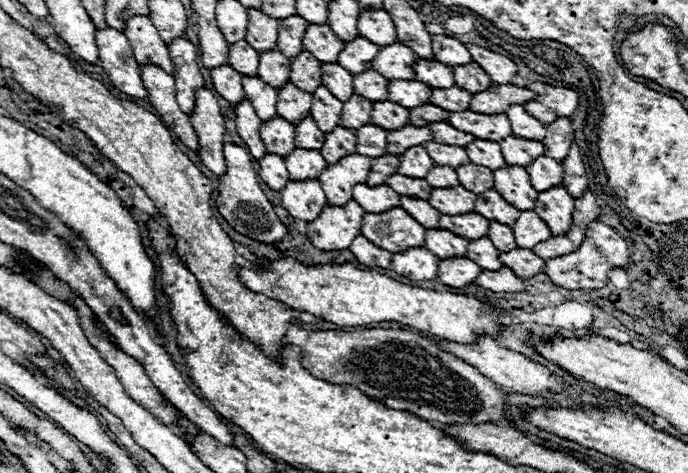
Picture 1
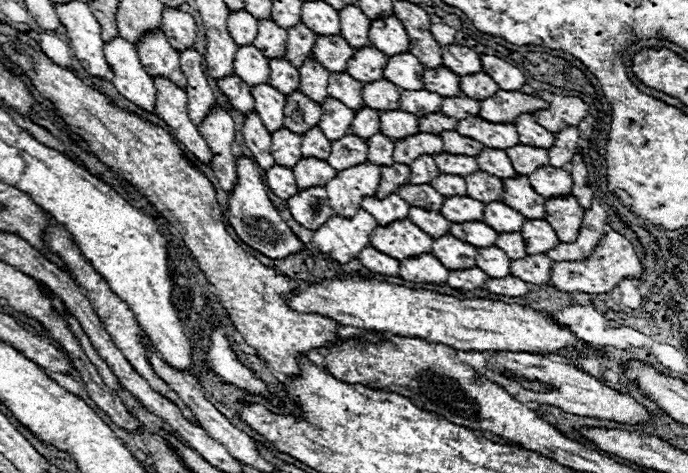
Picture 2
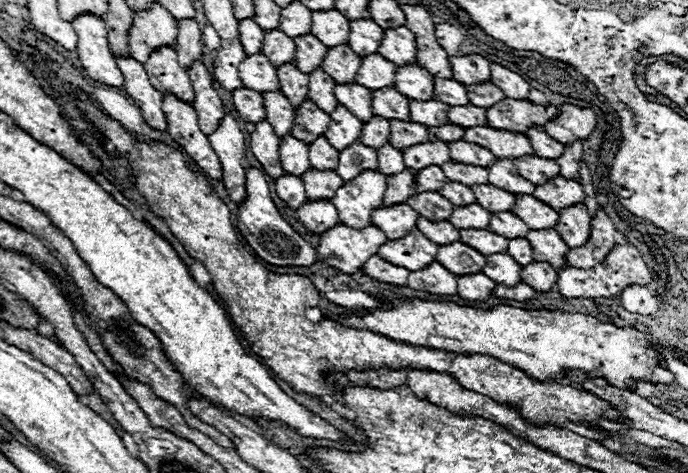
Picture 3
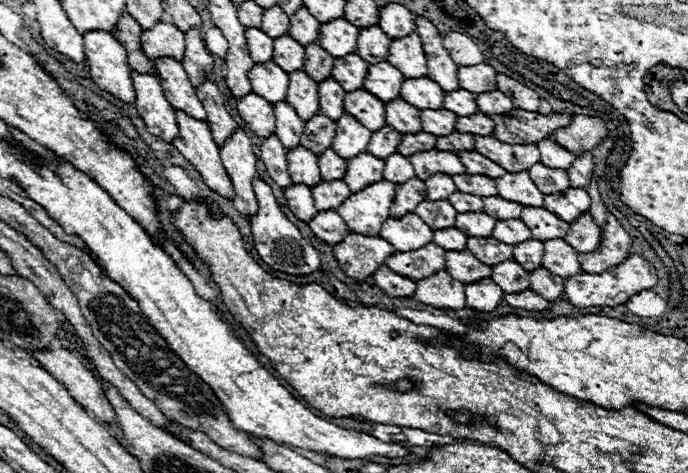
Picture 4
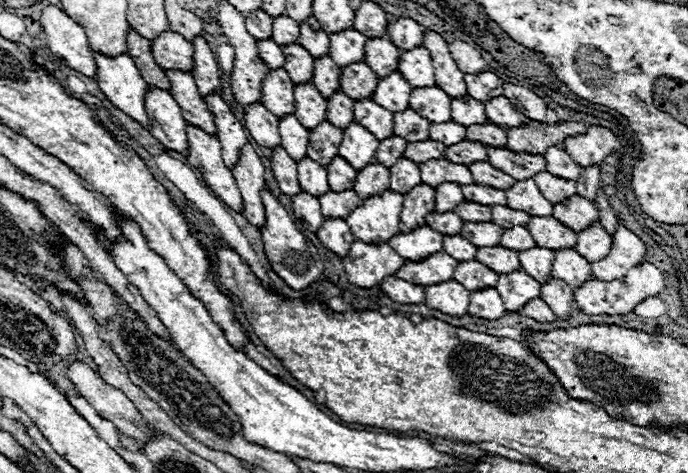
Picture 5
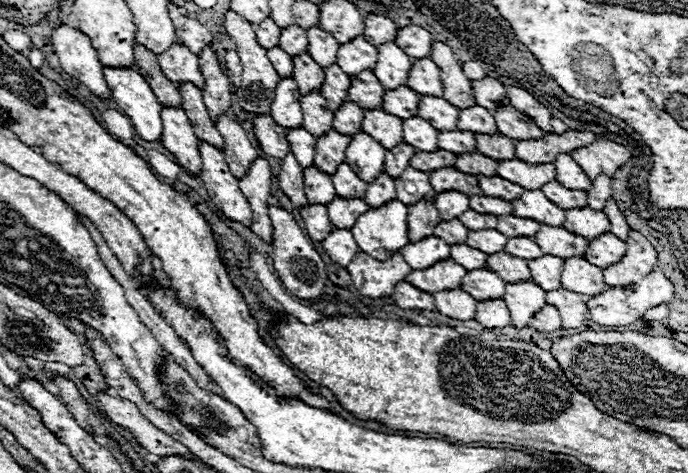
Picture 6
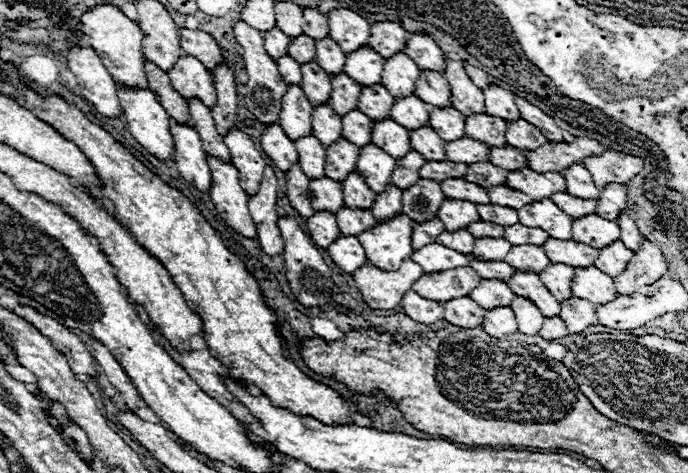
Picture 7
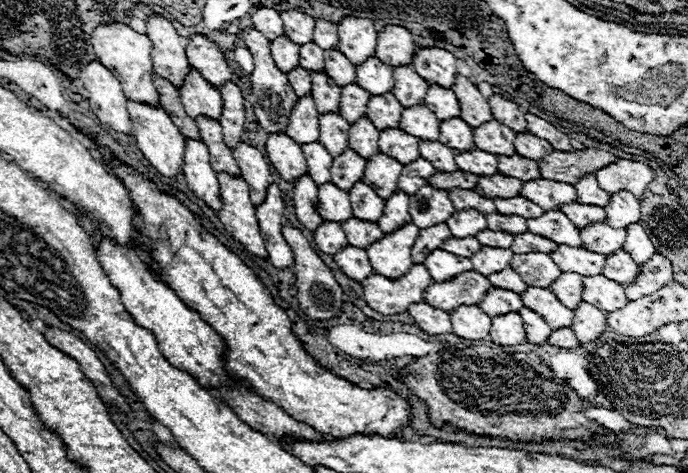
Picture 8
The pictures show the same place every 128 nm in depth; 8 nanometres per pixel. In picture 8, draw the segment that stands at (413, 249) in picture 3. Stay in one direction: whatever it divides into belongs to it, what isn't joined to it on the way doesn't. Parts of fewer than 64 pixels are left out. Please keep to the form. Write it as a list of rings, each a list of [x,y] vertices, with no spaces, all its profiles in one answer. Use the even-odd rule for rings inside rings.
[[[468,270],[458,276],[454,276],[448,282],[432,282],[424,290],[424,300],[428,304],[436,304],[436,308],[444,308],[450,312],[452,308],[458,306],[468,306],[468,304],[480,304],[484,292],[492,284],[488,282],[486,276],[480,272]]]

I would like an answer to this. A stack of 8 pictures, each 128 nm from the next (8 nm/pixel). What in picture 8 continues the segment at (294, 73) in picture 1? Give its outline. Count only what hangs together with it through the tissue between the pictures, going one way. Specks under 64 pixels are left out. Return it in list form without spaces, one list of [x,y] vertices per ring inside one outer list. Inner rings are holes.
[[[362,116],[354,124],[350,124],[350,130],[348,130],[348,146],[356,154],[360,154],[360,156],[364,156],[368,160],[372,154],[376,154],[378,136],[380,136],[380,130],[366,116]]]

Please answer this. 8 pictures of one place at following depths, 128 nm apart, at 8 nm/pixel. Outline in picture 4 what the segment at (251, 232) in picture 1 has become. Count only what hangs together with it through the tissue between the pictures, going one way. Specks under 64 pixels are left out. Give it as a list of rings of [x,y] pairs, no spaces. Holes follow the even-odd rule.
[[[254,180],[254,194],[258,198],[258,212],[256,216],[248,216],[250,220],[250,230],[252,238],[256,244],[256,250],[260,258],[274,270],[288,272],[288,274],[312,274],[314,270],[320,268],[320,258],[318,252],[302,238],[300,230],[280,212],[280,206],[272,194],[272,188],[264,180]]]

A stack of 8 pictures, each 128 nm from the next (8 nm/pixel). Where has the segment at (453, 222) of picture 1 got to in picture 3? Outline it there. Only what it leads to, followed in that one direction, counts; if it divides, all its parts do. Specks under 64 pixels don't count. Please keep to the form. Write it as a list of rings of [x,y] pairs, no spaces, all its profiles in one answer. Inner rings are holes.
[[[460,230],[460,240],[472,248],[476,248],[480,254],[488,256],[488,254],[496,254],[496,252],[504,252],[504,248],[508,248],[508,240],[504,240],[504,236],[496,236],[488,230],[480,232],[480,230]]]

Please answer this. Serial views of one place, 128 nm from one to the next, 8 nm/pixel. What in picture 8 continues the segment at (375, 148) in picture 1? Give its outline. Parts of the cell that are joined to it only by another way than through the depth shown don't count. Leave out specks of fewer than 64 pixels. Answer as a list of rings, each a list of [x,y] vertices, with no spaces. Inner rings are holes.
[[[430,184],[422,186],[420,192],[408,198],[408,212],[418,228],[428,228],[432,224],[446,222],[446,218],[456,210],[448,198],[448,192],[432,188]]]

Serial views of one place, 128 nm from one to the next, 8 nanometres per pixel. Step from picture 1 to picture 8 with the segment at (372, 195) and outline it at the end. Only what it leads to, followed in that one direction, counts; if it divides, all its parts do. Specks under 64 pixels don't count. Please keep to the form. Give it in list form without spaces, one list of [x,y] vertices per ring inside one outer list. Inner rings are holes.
[[[440,248],[426,256],[424,266],[428,268],[428,272],[430,272],[430,276],[434,280],[450,280],[452,276],[456,276],[460,272],[472,270],[470,258],[454,256],[450,252],[446,252],[446,250],[440,250]]]

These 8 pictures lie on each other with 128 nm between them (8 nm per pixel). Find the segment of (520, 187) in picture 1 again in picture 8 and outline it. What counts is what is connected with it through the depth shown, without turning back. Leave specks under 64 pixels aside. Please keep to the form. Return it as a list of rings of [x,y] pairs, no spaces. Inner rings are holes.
[[[560,244],[552,254],[554,264],[562,270],[562,272],[576,272],[580,276],[594,276],[596,272],[600,272],[600,268],[604,266],[606,256],[604,254],[596,254],[596,252],[588,252],[586,248],[572,248],[566,244]]]

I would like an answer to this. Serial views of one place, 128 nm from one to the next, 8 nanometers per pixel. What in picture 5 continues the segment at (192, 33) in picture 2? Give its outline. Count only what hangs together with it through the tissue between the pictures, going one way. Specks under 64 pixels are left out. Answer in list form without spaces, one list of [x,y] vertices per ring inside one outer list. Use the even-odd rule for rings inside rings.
[[[196,36],[192,40],[192,48],[194,48],[192,76],[196,80],[196,86],[200,88],[200,96],[220,90],[220,68],[208,42],[202,36]]]

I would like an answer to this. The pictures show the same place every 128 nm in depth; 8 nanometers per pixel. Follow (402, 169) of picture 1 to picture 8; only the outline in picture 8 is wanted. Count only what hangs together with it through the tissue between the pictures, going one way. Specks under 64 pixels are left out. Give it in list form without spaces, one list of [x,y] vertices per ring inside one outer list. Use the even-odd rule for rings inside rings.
[[[474,208],[468,210],[456,210],[448,220],[446,220],[452,236],[464,238],[464,236],[476,236],[480,230],[486,228],[484,224],[484,214],[476,212]]]

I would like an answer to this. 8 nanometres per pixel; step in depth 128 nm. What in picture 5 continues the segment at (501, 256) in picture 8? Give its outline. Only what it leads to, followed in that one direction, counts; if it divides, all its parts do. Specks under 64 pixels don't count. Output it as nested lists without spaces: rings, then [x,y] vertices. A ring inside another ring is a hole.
[[[464,222],[460,234],[474,246],[496,246],[502,228],[494,222]]]

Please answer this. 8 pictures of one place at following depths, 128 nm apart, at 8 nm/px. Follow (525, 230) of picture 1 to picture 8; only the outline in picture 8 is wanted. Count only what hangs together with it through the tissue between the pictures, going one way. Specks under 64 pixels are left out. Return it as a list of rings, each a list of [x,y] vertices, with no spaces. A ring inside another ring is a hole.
[[[602,274],[584,276],[582,300],[604,310],[604,312],[612,312],[616,308],[622,308],[628,302],[628,298],[624,296],[622,284],[616,284],[614,280],[608,280]]]

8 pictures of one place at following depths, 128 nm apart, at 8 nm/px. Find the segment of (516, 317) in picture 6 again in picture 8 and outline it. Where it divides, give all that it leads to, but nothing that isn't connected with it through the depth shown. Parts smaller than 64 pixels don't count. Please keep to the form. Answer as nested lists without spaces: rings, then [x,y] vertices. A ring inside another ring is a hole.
[[[522,308],[520,316],[524,320],[524,328],[526,328],[526,340],[532,344],[546,344],[552,328],[546,324],[546,320],[542,316],[538,316],[536,312],[532,312],[530,308]]]

